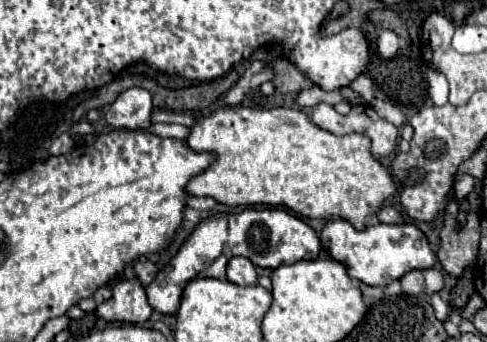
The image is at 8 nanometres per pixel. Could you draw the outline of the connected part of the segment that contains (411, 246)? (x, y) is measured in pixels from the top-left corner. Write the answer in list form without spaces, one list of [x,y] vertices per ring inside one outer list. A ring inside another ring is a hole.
[[[330,219],[320,233],[320,241],[322,241],[322,247],[330,251],[332,259],[346,265],[348,275],[352,279],[358,279],[360,283],[366,283],[366,285],[384,287],[414,269],[428,269],[438,263],[436,253],[428,245],[428,239],[424,237],[424,233],[410,223],[402,223],[402,225],[378,223],[378,225],[366,227],[364,231],[356,231],[344,219]]]

